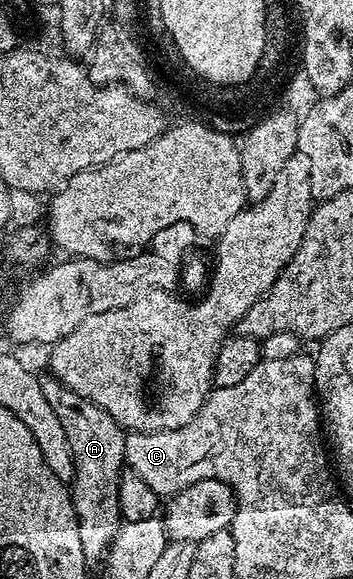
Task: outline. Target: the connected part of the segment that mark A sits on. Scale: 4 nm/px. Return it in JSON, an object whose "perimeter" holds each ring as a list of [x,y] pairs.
{"perimeter":[[[46,378],[41,381],[40,387],[67,439],[67,450],[74,467],[74,476],[68,487],[83,556],[88,562],[101,561],[122,520],[118,505],[118,478],[124,468],[127,433],[103,408],[97,408],[91,400],[68,390],[68,386],[60,381]]]}

